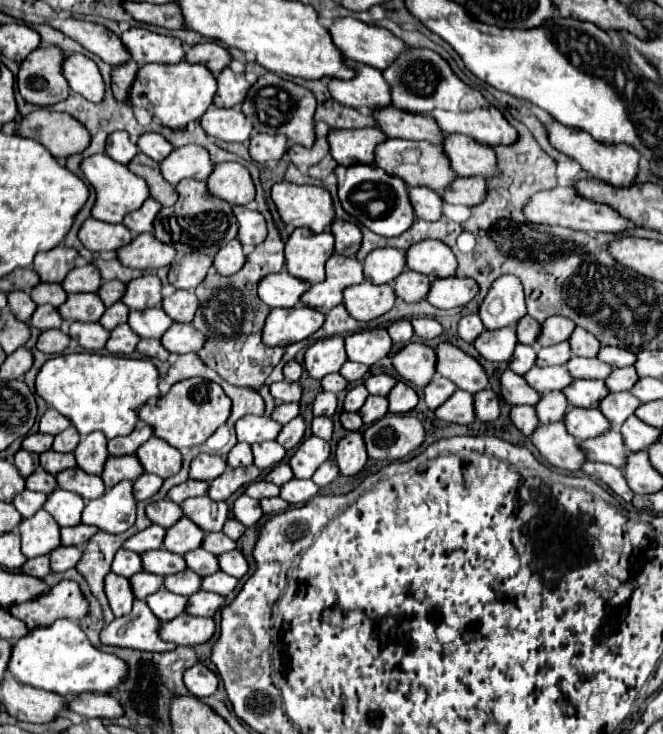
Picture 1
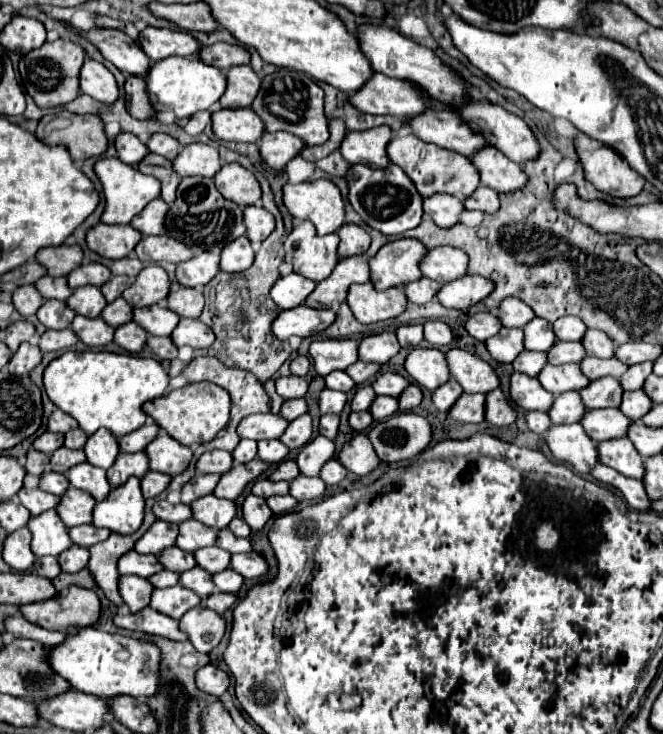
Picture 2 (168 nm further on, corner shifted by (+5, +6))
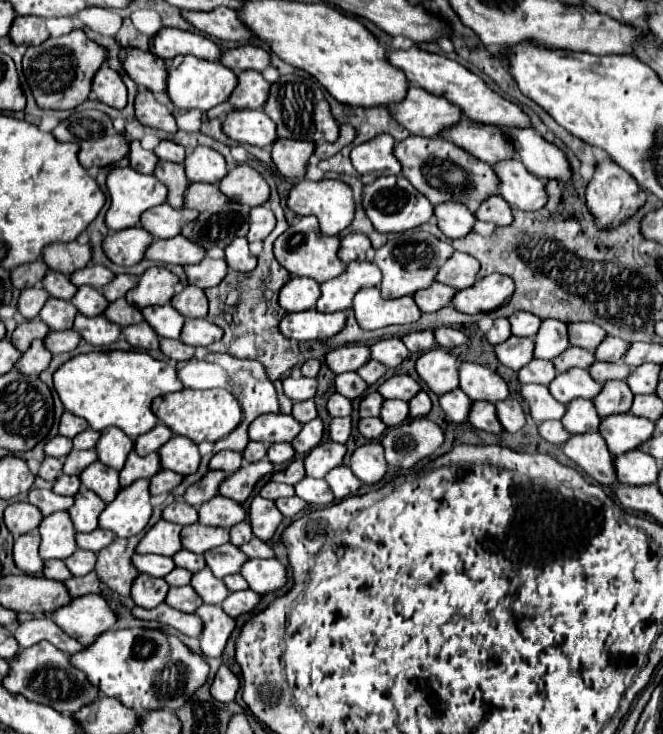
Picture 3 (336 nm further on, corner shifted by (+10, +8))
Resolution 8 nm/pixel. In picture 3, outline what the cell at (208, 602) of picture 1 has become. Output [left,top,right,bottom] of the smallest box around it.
[222,589,260,617]

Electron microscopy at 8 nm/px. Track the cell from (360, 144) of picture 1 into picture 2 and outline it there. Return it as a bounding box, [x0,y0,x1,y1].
[339,125,391,169]

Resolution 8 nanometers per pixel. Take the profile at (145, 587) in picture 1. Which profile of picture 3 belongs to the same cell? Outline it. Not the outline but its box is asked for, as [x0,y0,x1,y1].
[164,567,192,587]

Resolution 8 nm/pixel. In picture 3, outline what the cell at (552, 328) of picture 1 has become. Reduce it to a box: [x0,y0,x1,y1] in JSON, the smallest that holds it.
[568,323,606,351]

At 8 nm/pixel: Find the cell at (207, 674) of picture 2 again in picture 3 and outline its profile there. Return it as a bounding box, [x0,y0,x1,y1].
[210,665,240,703]

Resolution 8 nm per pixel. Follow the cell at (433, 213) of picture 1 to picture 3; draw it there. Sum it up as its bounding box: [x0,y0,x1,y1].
[434,201,476,239]

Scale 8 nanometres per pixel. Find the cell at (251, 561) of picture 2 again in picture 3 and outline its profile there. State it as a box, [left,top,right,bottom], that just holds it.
[240,559,288,595]

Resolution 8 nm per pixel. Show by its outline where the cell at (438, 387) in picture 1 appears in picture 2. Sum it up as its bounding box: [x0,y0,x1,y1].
[433,377,463,411]

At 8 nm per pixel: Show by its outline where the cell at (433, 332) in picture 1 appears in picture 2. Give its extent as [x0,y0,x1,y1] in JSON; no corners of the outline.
[423,321,453,347]

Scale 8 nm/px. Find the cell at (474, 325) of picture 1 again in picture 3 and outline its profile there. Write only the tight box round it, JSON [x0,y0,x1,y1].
[486,317,512,345]

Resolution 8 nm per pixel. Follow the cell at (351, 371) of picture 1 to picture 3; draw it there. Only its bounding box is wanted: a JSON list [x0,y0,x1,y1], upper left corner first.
[356,361,386,385]

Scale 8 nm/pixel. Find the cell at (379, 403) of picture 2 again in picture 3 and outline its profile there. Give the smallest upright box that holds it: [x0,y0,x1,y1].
[380,401,410,427]

